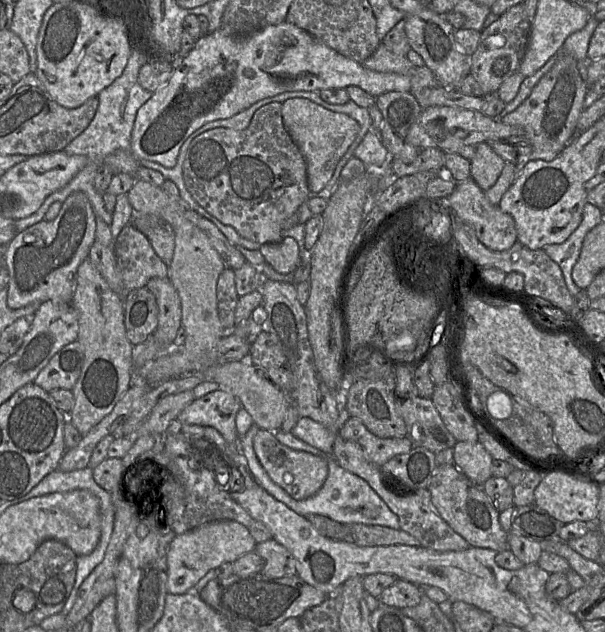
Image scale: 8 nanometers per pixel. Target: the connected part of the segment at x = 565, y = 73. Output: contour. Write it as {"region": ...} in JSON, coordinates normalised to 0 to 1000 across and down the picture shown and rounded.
{"region":[[[929,76],[917,89],[911,109],[889,128],[874,153],[850,176],[830,185],[831,195],[863,203],[879,233],[874,245],[860,247],[853,256],[851,283],[874,255],[916,253],[947,222],[954,214],[955,190],[969,171],[972,144],[974,134],[960,119],[955,97]]]}

